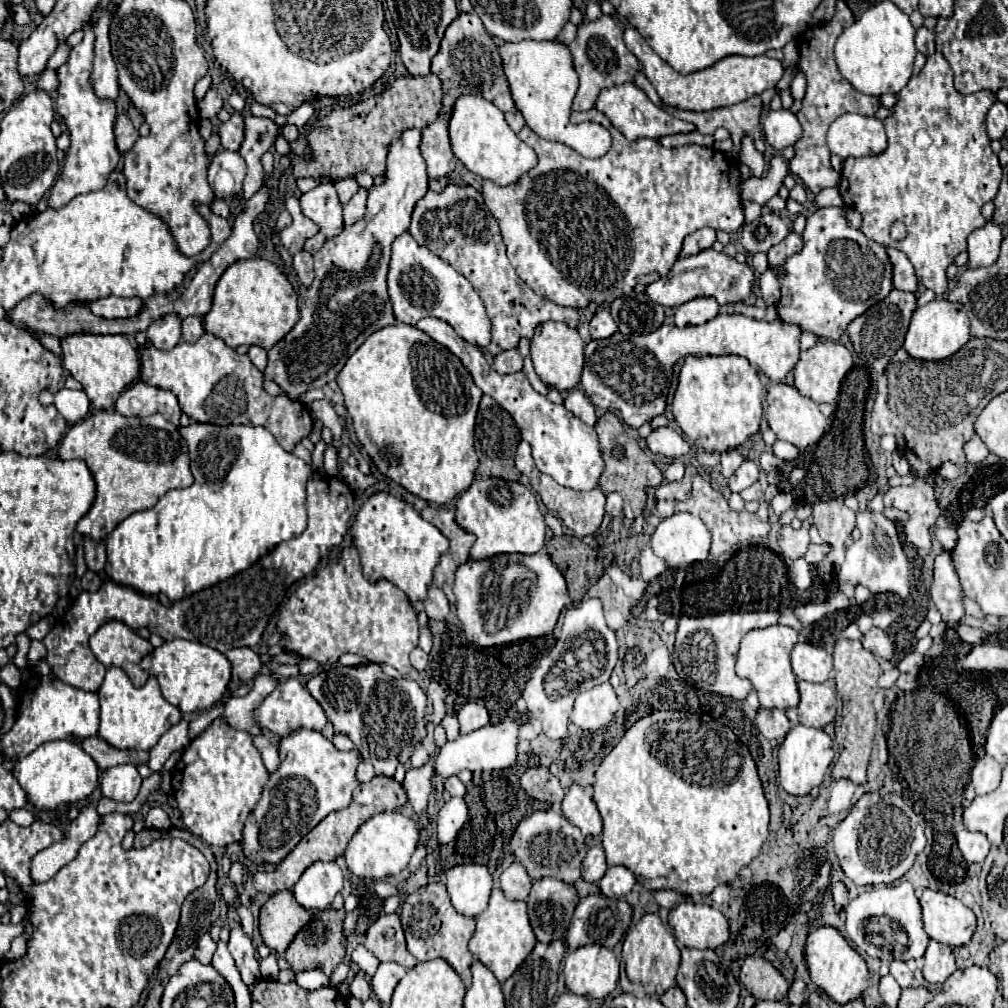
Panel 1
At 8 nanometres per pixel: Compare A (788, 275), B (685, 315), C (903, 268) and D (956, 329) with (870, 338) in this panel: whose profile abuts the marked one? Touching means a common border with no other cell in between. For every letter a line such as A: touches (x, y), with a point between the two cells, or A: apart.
A: touches (867, 309)
B: apart
C: touches (904, 290)
D: touches (908, 326)

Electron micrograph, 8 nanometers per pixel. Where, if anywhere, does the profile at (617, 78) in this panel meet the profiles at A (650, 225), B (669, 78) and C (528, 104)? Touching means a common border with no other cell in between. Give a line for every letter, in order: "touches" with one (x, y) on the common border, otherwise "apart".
A: touches (585, 110)
B: touches (631, 51)
C: touches (577, 75)

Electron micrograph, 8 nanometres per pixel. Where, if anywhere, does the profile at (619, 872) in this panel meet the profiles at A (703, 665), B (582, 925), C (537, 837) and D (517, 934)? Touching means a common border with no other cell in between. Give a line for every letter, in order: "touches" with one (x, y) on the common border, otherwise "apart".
A: apart
B: touches (611, 897)
C: apart
D: apart

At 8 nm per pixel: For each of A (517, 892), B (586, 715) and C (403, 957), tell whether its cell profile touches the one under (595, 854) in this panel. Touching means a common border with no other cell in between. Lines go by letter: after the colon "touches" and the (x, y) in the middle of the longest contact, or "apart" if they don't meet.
A: apart
B: apart
C: apart

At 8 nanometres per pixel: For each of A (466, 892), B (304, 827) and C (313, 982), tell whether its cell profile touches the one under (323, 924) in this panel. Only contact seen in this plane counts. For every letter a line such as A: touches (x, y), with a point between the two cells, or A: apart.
A: apart
B: apart
C: touches (314, 969)

